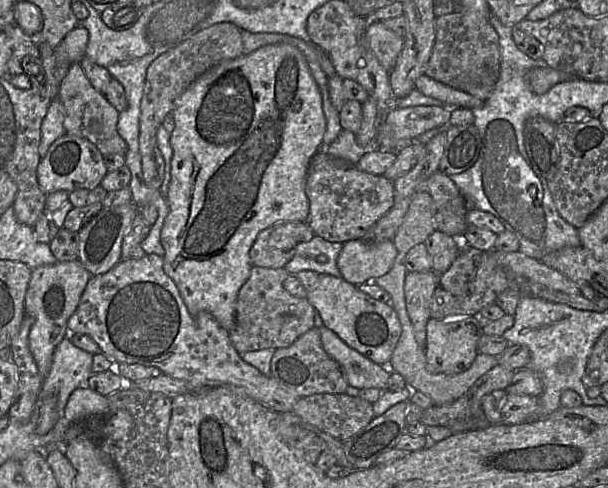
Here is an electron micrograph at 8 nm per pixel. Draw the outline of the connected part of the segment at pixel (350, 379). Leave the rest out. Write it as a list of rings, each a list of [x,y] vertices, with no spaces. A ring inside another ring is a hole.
[[[327,327],[319,328],[320,339],[326,353],[339,365],[348,385],[356,389],[378,388],[387,390],[390,373],[387,365],[379,365],[350,348]]]

